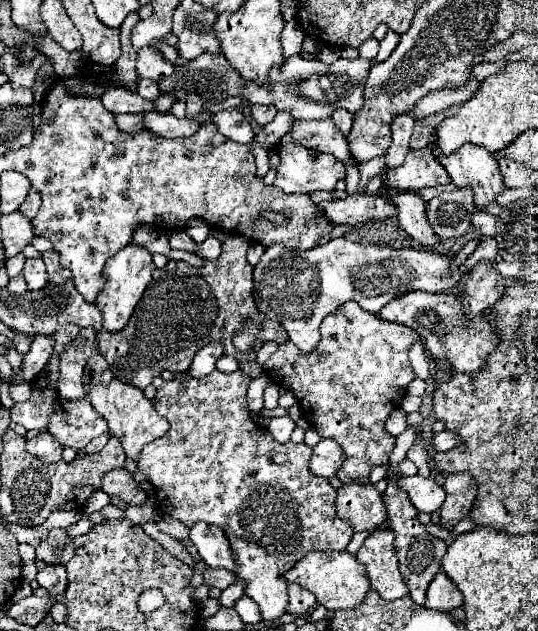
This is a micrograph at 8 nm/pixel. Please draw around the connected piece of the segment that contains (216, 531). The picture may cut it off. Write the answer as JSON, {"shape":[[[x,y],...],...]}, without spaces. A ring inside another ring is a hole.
{"shape":[[[198,521],[196,525],[190,527],[190,541],[196,545],[202,561],[208,567],[212,567],[212,569],[226,569],[226,571],[230,571],[230,573],[236,575],[238,563],[234,563],[234,551],[230,551],[230,543],[228,543],[228,539],[226,539],[226,535],[224,535],[224,531],[220,527],[214,527],[210,523]]]}

